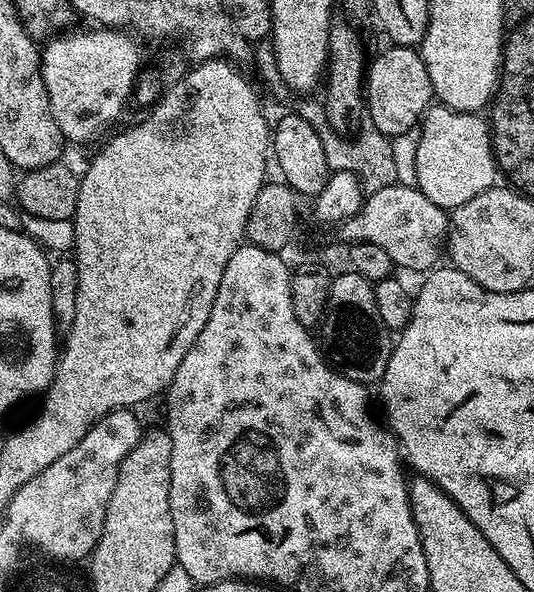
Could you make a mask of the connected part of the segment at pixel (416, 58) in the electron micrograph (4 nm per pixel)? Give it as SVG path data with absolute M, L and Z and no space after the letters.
M389 46L386 52L372 57L365 73L365 90L363 104L369 108L368 123L384 136L396 138L405 136L420 125L422 116L434 103L431 74L427 74L427 66L423 62L420 51L416 47Z

